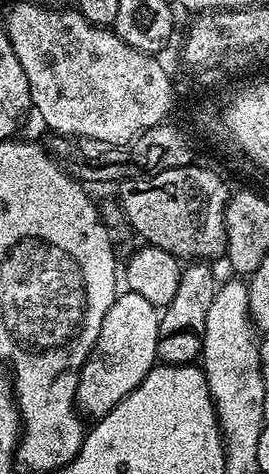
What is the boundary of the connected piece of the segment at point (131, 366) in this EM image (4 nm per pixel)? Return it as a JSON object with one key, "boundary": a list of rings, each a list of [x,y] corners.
{"boundary":[[[122,292],[115,297],[112,308],[104,316],[104,324],[100,324],[100,336],[96,336],[96,344],[80,372],[76,404],[81,413],[88,413],[92,418],[107,414],[154,369],[159,361],[159,315],[159,307],[148,304],[144,296]]]}

